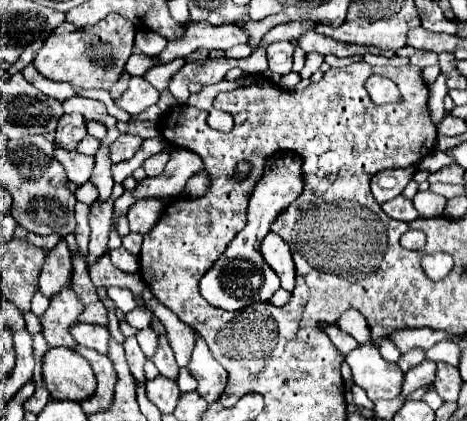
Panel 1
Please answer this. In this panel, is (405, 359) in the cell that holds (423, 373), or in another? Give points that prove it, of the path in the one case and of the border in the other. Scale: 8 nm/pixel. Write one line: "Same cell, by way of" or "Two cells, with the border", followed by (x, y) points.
Two cells, with the border (405, 375), (412, 368), (414, 368), (414, 366), (421, 364), (421, 361), (424, 361), (426, 359)

